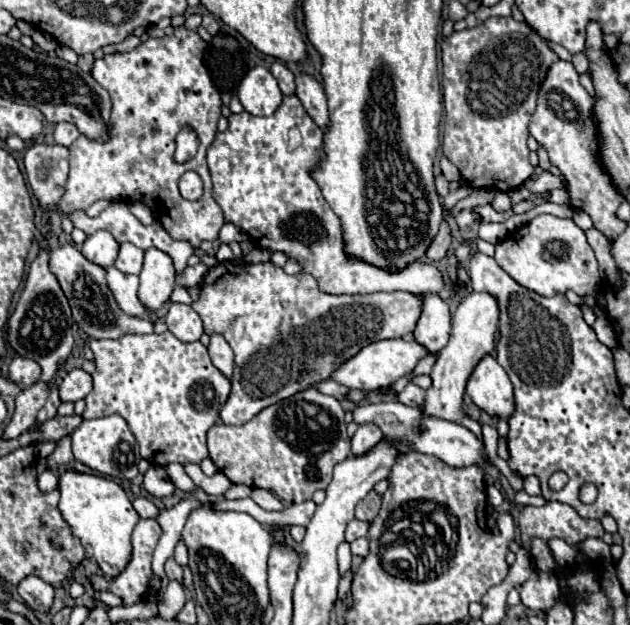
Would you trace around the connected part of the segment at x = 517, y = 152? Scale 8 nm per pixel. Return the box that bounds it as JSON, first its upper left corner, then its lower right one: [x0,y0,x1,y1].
[442,17,558,191]

